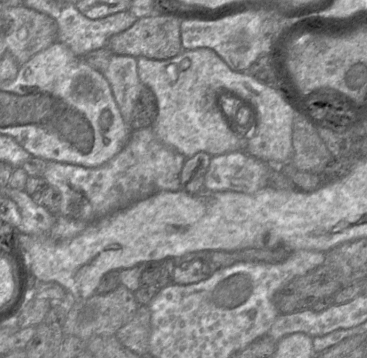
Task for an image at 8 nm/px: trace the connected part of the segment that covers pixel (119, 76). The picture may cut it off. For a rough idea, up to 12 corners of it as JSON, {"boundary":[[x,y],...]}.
{"boundary":[[113,55],[103,75],[131,127],[145,88],[137,58]]}

